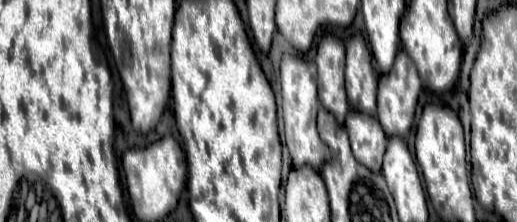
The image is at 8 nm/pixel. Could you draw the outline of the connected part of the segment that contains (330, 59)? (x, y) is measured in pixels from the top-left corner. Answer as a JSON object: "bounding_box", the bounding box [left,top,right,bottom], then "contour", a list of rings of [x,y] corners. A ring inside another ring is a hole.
{"bounding_box":[316,35,350,125],"contour":[[[324,35],[316,51],[318,67],[318,97],[322,107],[344,125],[346,113],[350,111],[346,89],[344,89],[344,43],[332,35]]]}

